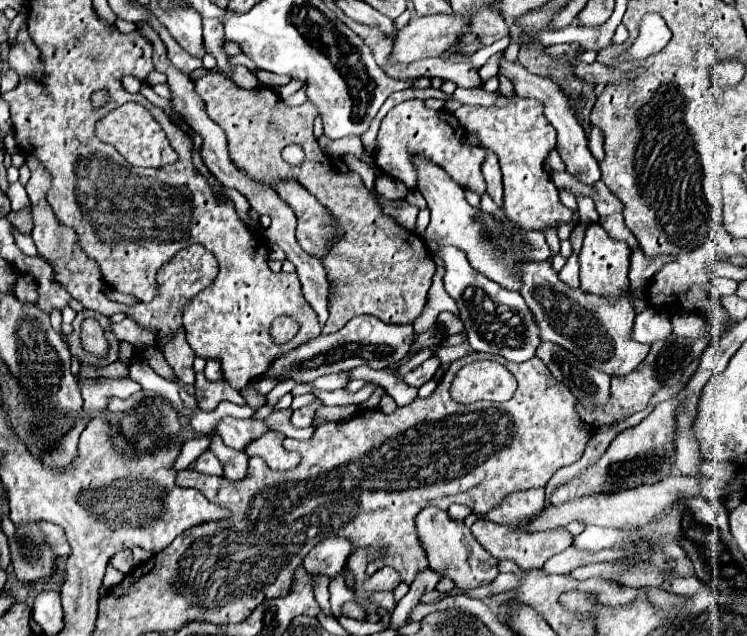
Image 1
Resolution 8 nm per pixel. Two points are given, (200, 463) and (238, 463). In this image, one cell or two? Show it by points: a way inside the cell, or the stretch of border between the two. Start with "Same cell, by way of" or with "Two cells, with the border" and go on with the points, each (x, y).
Two cells, with the border (210, 451), (213, 452), (213, 454), (220, 460), (220, 463), (223, 464), (224, 476)

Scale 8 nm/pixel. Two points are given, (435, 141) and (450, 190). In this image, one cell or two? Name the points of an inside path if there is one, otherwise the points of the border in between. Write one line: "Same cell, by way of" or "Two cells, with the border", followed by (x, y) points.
Two cells, with the border (416, 189), (417, 171), (413, 166), (412, 157), (418, 154), (430, 158), (441, 166), (453, 180), (457, 181), (457, 184), (462, 186), (464, 191)

